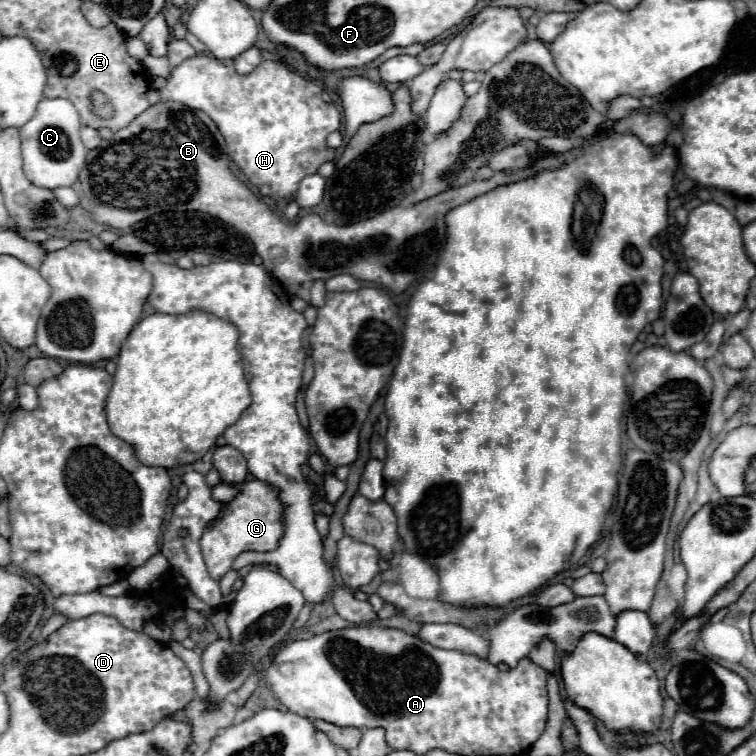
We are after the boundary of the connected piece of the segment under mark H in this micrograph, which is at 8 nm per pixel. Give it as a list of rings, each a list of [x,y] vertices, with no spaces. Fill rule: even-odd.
[[[208,55],[190,57],[190,59],[186,59],[184,63],[180,63],[178,67],[174,67],[172,73],[170,73],[170,79],[168,79],[166,87],[160,89],[160,101],[176,101],[176,103],[182,103],[182,105],[186,105],[186,107],[190,107],[190,109],[204,111],[204,113],[218,125],[220,133],[222,133],[224,139],[226,139],[226,147],[228,147],[230,159],[244,171],[244,175],[250,179],[250,183],[254,183],[254,185],[270,185],[270,187],[272,187],[272,195],[274,195],[274,197],[282,197],[282,199],[292,199],[294,193],[298,191],[298,183],[300,183],[306,175],[316,173],[322,163],[334,159],[334,149],[328,149],[328,147],[326,147],[326,137],[328,137],[332,131],[336,131],[336,129],[340,127],[340,113],[338,113],[338,109],[336,109],[332,103],[322,101],[320,95],[322,95],[322,89],[320,89],[316,83],[312,83],[312,81],[304,79],[302,75],[290,71],[290,69],[288,69],[286,65],[282,65],[280,61],[262,61],[262,63],[256,67],[256,71],[252,71],[250,75],[240,75],[240,73],[236,73],[230,65],[218,61],[216,57],[208,57]]]

